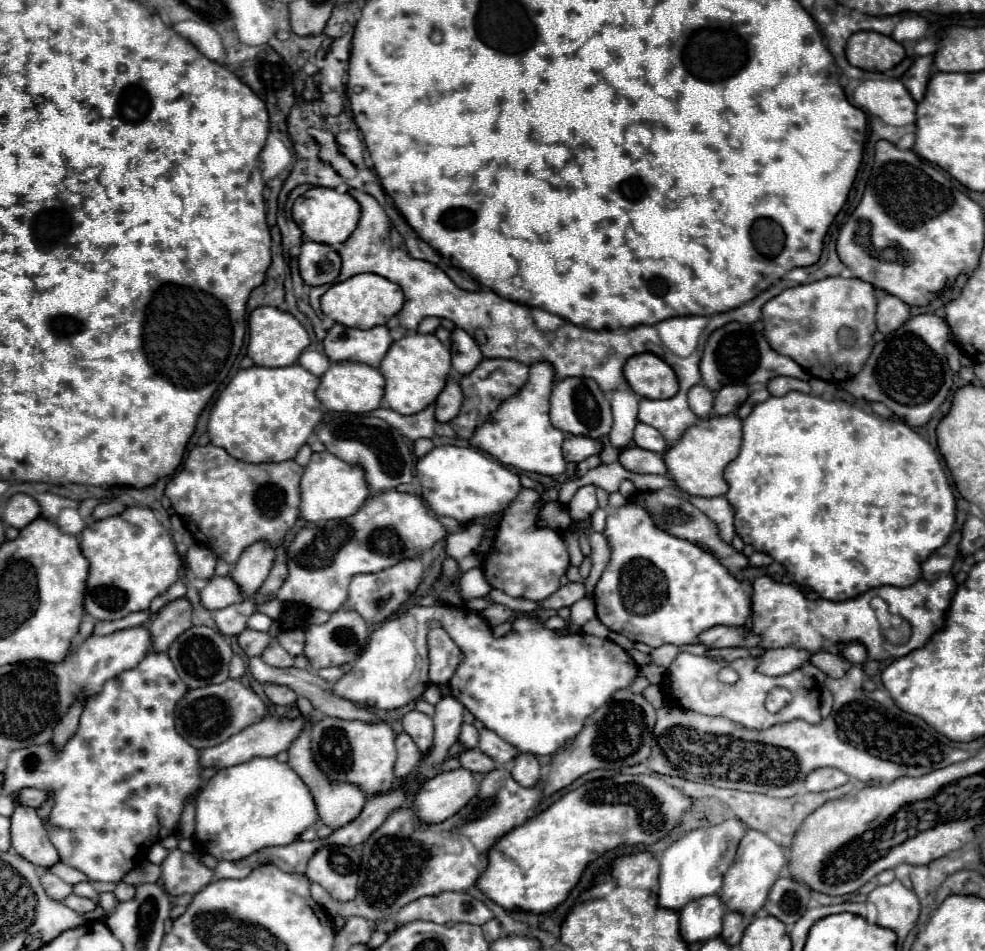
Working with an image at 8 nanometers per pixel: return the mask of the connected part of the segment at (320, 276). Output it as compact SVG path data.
M303 243L299 255L299 273L309 287L329 285L339 277L341 259L337 251L323 243Z

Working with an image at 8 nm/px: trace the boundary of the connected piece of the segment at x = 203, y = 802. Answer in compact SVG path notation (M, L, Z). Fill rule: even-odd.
M263 757L219 769L201 789L195 809L195 839L217 861L239 861L267 845L289 845L317 821L315 801L303 779L287 763Z

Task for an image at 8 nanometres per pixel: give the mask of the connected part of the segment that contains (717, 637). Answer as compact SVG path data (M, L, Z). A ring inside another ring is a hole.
M711 627L699 635L699 643L707 647L755 647L759 637L755 633L745 633L743 627Z

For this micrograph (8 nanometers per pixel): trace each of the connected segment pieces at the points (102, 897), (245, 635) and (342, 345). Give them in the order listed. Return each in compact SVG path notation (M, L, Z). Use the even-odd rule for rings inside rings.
M99 893L99 905L105 909L105 917L107 917L117 907L117 899L113 893Z
M245 629L239 635L239 647L247 653L247 657L259 657L263 653L263 649L267 649L267 645L273 645L273 643L275 643L275 639L269 633Z
M335 323L323 341L325 355L333 361L359 361L371 367L379 367L389 345L393 343L387 327L373 327L367 331L349 329Z

